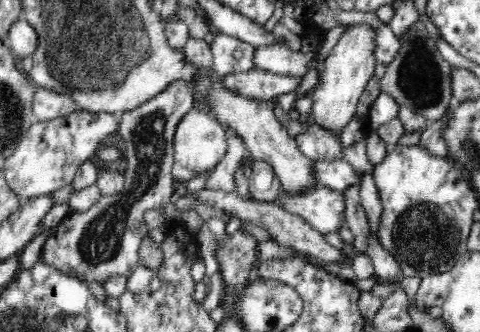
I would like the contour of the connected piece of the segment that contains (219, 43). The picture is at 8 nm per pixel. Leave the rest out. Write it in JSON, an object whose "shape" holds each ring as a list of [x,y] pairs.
{"shape":[[[219,32],[210,44],[214,70],[220,76],[255,69],[254,47],[234,36]]]}

